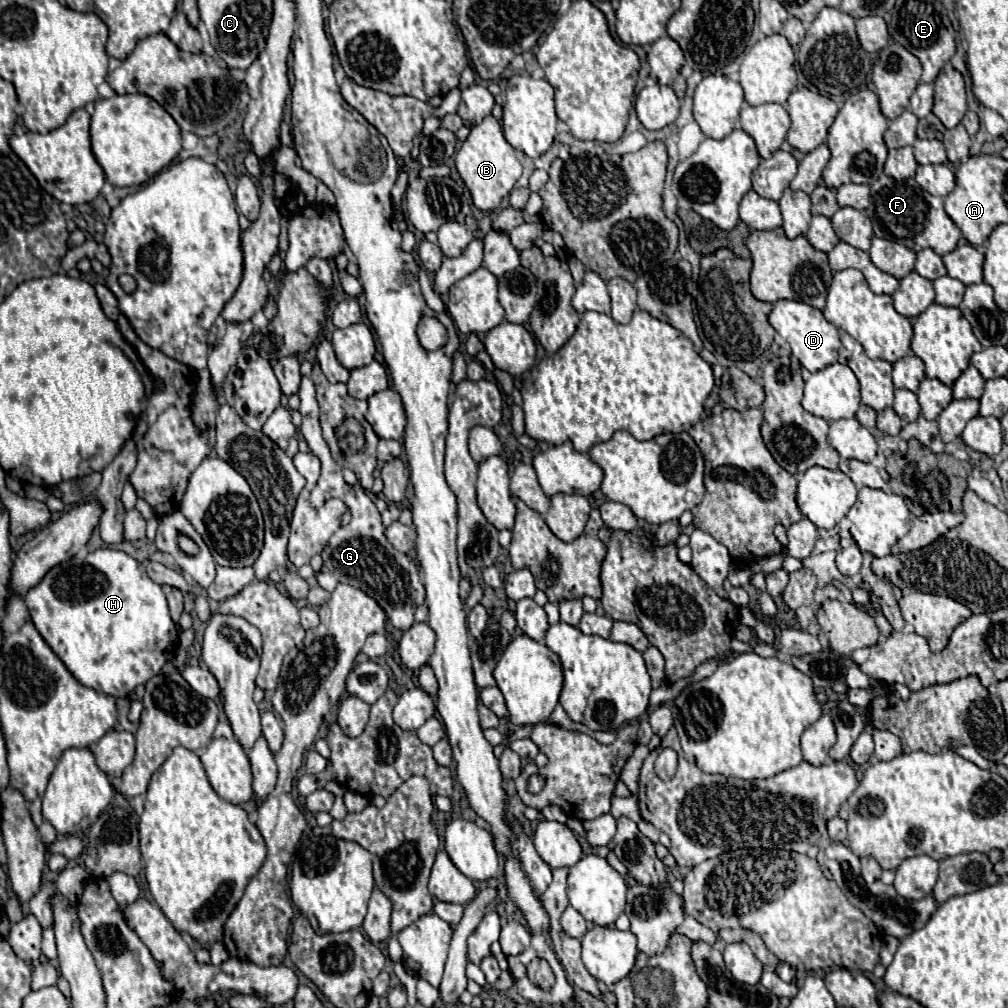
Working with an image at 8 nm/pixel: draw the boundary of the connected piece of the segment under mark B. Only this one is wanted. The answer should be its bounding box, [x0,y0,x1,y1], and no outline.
[456,116,522,212]

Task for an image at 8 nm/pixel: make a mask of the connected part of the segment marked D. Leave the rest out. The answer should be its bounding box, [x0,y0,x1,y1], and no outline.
[770,300,840,372]

